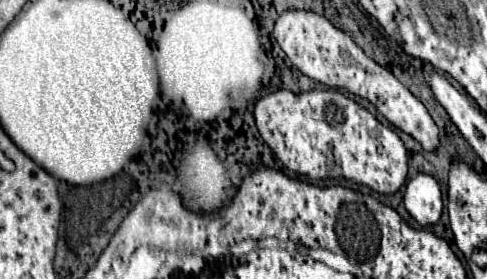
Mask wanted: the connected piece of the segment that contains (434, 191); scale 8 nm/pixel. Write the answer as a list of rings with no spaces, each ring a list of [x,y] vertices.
[[[419,174],[409,180],[405,196],[403,196],[407,212],[421,224],[437,224],[443,212],[443,196],[441,188],[429,174]]]

